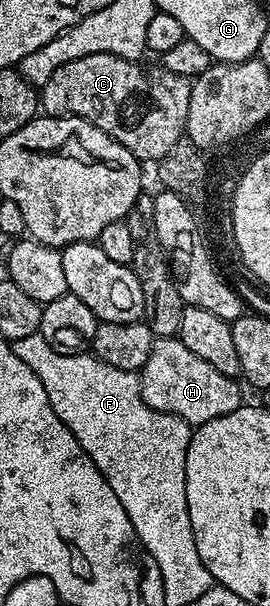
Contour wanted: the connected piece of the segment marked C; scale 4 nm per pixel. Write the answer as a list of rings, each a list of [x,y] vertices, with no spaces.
[[[90,54],[86,58],[74,58],[74,62],[58,66],[58,70],[50,74],[50,82],[39,89],[39,107],[46,116],[80,116],[98,130],[113,136],[122,146],[126,146],[126,150],[134,153],[137,160],[158,162],[163,156],[170,154],[170,150],[174,150],[174,146],[181,143],[185,135],[192,86],[187,76],[175,76],[165,72],[160,66],[147,72],[142,65],[143,63],[123,60],[110,54]]]

